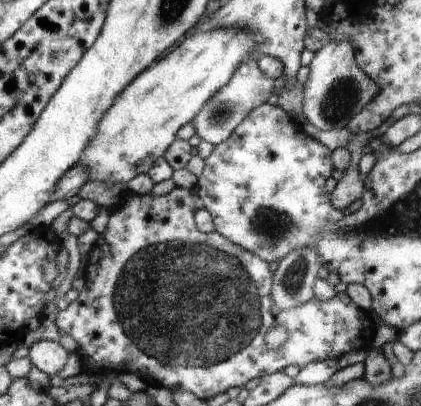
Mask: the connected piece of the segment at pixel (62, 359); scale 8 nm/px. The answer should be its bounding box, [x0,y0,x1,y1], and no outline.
[29,339,68,377]

